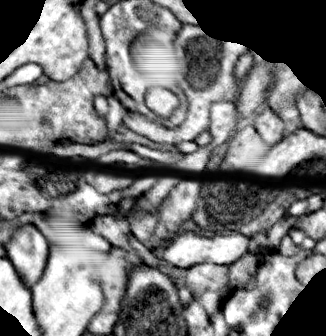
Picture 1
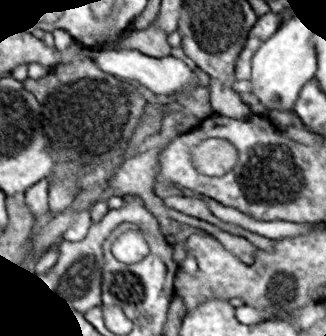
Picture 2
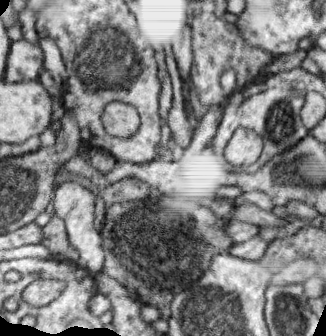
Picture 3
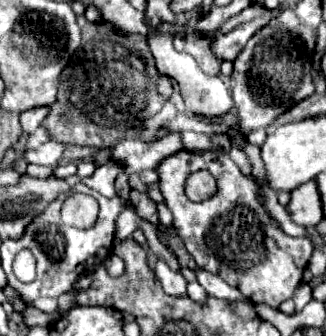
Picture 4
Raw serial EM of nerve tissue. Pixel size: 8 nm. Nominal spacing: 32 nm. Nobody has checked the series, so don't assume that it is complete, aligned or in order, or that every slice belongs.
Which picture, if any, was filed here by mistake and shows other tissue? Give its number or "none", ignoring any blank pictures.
none

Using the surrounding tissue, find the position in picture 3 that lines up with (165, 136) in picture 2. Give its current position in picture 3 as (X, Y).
(125, 171)

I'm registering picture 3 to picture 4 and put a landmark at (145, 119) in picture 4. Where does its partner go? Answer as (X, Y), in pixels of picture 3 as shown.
(134, 200)

